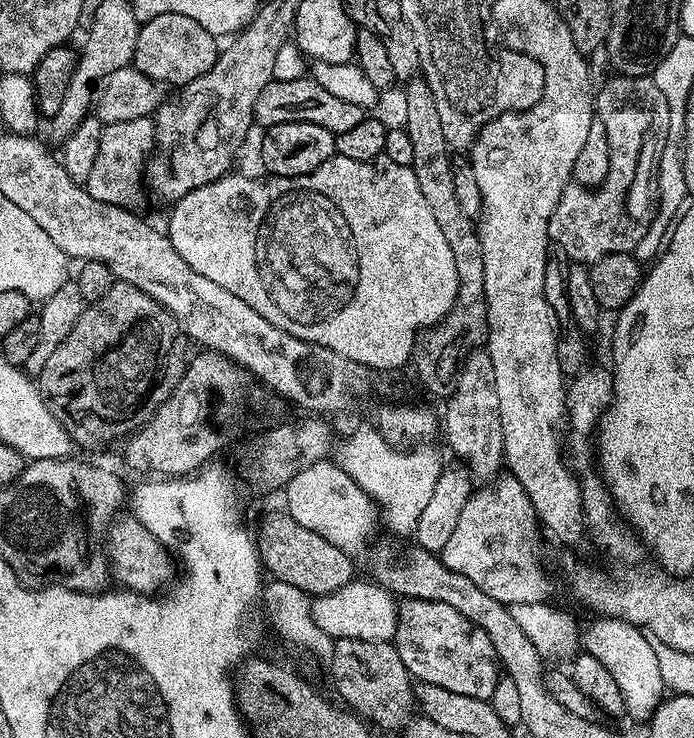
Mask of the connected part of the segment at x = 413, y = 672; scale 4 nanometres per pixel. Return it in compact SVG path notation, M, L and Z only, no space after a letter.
M405 599L397 607L398 626L394 643L413 681L442 686L454 694L491 701L502 668L488 634L467 620L454 606L433 600Z

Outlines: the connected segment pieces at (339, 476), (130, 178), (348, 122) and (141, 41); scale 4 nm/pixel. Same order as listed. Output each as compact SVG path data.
M324 459L314 463L295 474L286 487L288 494L287 515L298 522L298 526L306 526L306 530L314 530L318 538L326 538L326 542L338 546L338 550L349 554L357 554L376 536L376 527L381 527L382 513L375 500L342 470L339 463Z
M152 116L134 118L107 125L101 134L97 158L86 183L89 194L103 204L135 209L140 200L140 180L145 179L146 165L156 147L156 121Z
M310 78L296 81L272 79L258 94L257 101L254 102L253 114L255 123L257 125L264 124L265 129L286 122L310 122L330 130L333 134L350 130L351 127L366 118L365 109L354 106L350 102L344 101L343 98L337 98Z
M158 14L141 23L138 42L134 42L131 67L159 84L185 86L214 66L218 55L216 44L217 37L212 36L206 26L198 26L194 18L186 14Z

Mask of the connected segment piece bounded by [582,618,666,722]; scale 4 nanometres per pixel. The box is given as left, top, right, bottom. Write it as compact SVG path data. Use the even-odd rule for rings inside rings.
M596 618L596 621L583 629L582 648L614 677L618 690L622 690L624 711L636 720L651 721L660 701L665 699L666 689L662 678L662 666L658 666L658 654L654 654L654 646L650 646L648 636L635 624L628 624L624 620L611 618Z

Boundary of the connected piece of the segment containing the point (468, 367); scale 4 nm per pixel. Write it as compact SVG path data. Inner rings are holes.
M473 350L464 357L464 363L460 366L455 385L446 403L448 405L444 408L444 416L442 412L442 436L444 432L445 442L460 459L457 461L462 462L463 467L467 468L477 481L488 479L491 481L504 464L504 435L502 418L498 414L498 389L494 387L494 362L490 362L487 351Z

